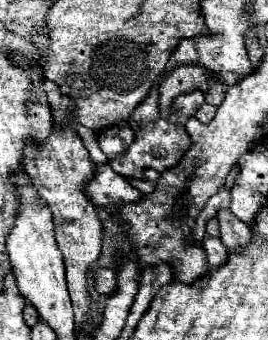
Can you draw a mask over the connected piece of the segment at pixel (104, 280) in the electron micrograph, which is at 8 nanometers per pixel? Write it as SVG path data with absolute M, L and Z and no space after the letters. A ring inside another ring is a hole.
M100 269L96 273L96 289L100 293L106 293L106 295L112 295L118 287L118 277L114 273L114 269Z

